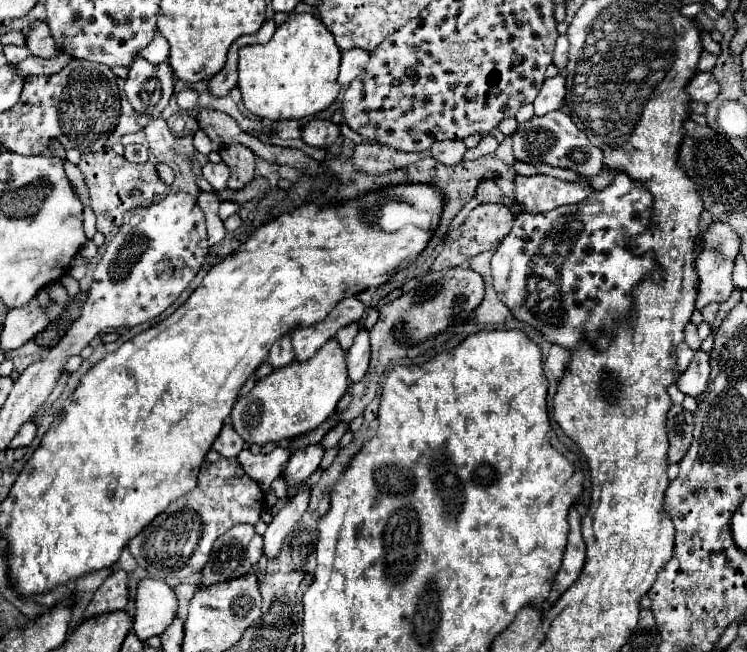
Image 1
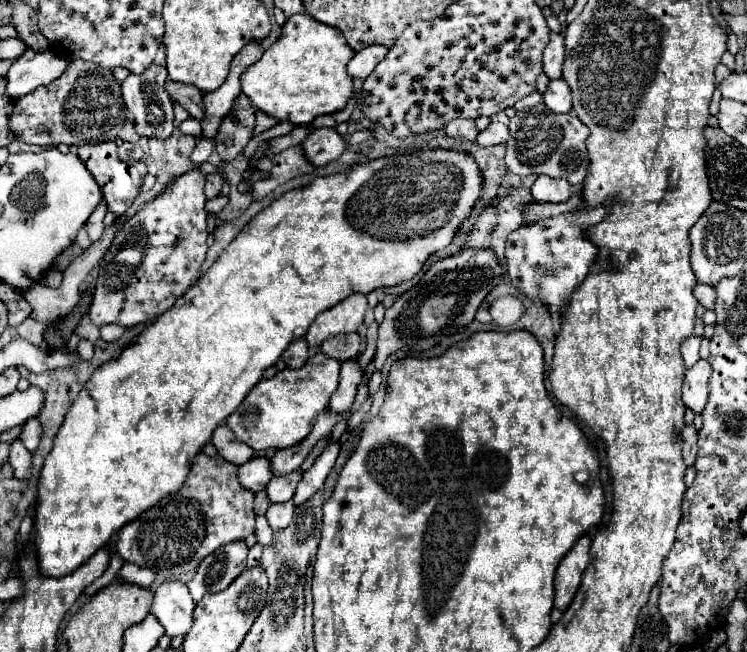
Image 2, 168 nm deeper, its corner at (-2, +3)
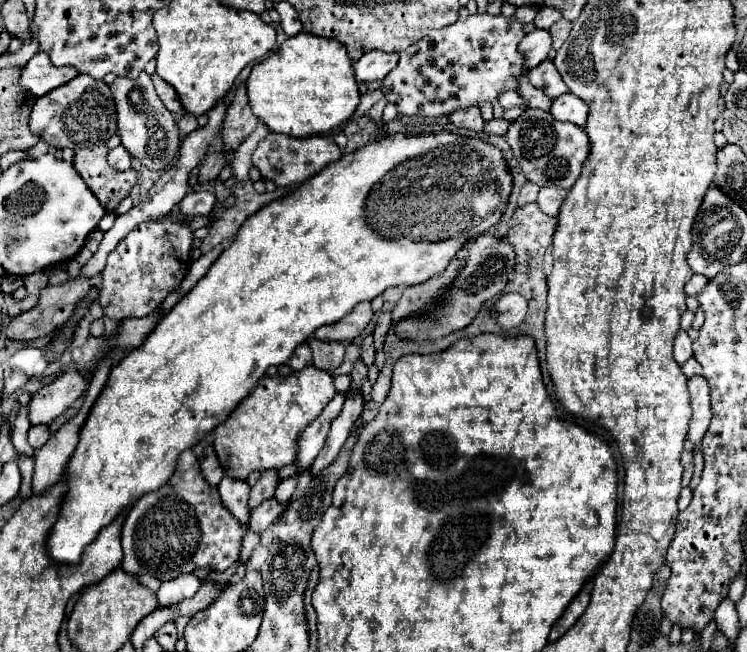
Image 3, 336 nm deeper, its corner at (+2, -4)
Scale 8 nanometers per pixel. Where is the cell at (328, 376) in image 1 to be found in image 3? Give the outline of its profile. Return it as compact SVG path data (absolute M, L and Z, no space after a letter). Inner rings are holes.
M307 365L287 377L261 377L255 389L235 407L235 413L215 427L213 449L225 477L245 481L251 471L263 473L267 469L283 469L293 463L301 433L319 417L333 395L333 377L315 365Z

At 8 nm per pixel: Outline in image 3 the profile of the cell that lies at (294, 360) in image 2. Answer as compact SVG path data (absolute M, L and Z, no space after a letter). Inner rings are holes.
M301 343L301 345L295 349L295 353L291 355L289 365L291 365L291 369L293 369L293 371L299 371L299 369L303 369L303 367L311 365L311 363L313 363L311 347L309 347L309 343Z

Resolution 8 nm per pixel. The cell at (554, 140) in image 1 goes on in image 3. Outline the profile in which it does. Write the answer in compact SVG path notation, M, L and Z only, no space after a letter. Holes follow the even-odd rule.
M539 109L523 111L523 115L507 131L507 137L527 181L539 187L571 189L589 155L589 137L581 127L557 121L551 113Z

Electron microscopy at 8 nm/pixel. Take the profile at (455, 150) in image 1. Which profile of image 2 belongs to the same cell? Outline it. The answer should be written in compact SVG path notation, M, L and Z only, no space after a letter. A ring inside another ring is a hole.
M453 120L447 124L445 128L445 134L449 138L461 138L465 142L473 142L475 136L477 136L477 130L475 130L475 122L473 120Z

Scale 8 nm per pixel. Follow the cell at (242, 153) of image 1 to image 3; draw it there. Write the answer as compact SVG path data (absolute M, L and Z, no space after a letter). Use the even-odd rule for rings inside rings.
M241 83L229 101L227 115L223 121L223 145L225 145L225 149L229 153L235 151L243 143L243 139L257 127L257 123L259 123L259 119L251 113L245 83Z

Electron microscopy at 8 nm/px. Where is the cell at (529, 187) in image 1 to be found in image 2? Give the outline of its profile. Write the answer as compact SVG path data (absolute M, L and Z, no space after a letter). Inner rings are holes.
M537 176L531 186L531 194L537 202L567 202L571 198L571 184L551 176Z

